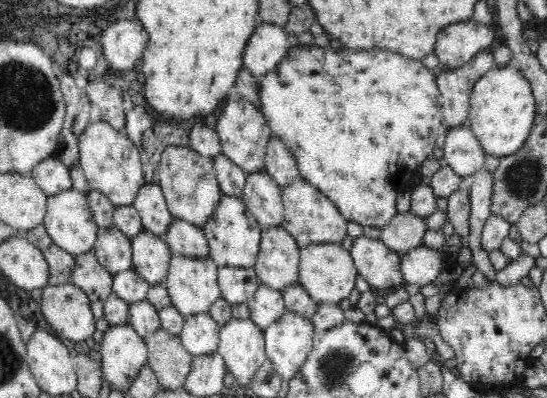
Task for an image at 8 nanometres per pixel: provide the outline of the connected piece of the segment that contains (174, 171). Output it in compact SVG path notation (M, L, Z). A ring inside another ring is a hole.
M170 145L161 154L156 174L173 219L184 220L199 228L204 228L204 223L212 216L222 196L213 167L213 157L201 155L190 146Z

